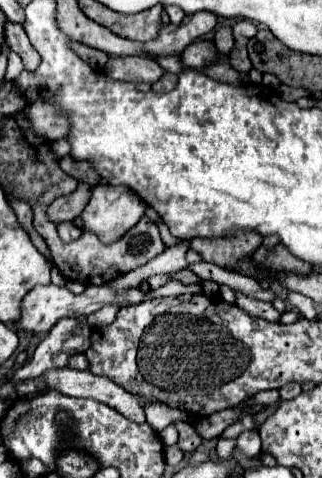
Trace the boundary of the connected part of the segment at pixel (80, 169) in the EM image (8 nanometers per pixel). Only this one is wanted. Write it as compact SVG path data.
M63 156L61 162L59 162L59 166L65 172L69 172L71 176L75 176L77 180L87 182L87 184L93 184L93 186L99 184L99 180L101 180L101 176L95 172L95 168L93 168L91 162L77 162L71 156Z

